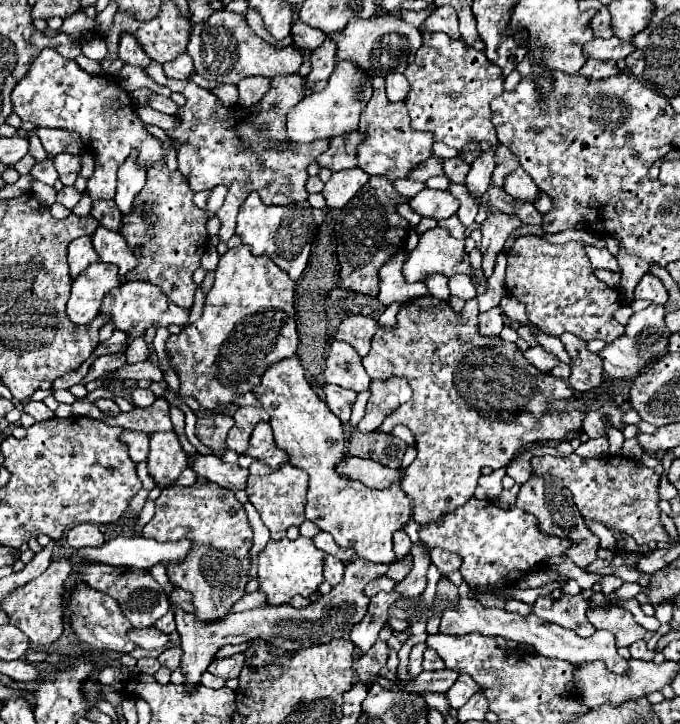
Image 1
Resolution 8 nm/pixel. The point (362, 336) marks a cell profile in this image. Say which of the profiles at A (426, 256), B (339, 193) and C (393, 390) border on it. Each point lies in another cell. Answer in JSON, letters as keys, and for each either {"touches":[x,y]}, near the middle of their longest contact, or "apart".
{"A":"apart","B":"apart","C":"apart"}

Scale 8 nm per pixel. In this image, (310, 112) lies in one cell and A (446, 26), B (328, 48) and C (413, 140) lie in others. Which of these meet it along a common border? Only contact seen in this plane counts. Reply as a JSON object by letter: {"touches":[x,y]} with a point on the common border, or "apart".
{"A":"apart","B":{"touches":[333,70]},"C":{"touches":[367,103]}}

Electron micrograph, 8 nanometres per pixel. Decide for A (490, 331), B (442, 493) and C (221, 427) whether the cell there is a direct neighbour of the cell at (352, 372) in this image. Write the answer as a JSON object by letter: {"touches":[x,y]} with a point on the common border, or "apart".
{"A":"apart","B":{"touches":[365,368]},"C":"apart"}

